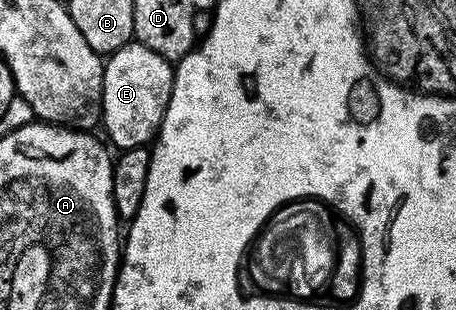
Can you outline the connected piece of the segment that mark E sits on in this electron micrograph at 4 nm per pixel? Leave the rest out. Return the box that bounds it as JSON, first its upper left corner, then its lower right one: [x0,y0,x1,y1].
[100,43,175,150]

